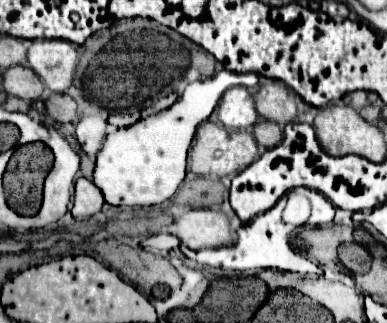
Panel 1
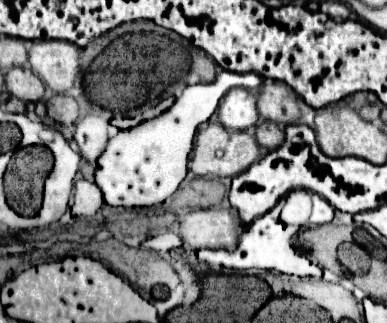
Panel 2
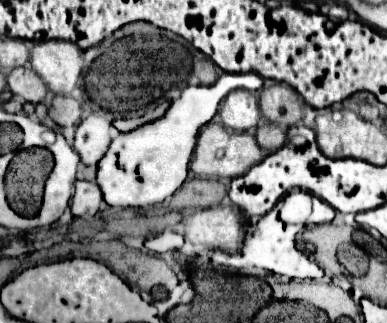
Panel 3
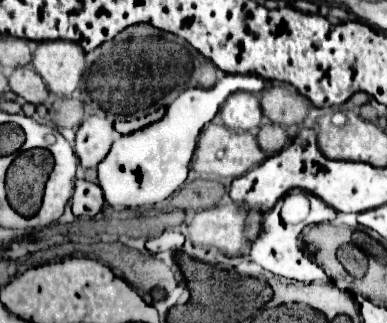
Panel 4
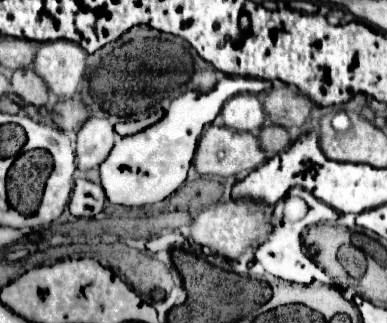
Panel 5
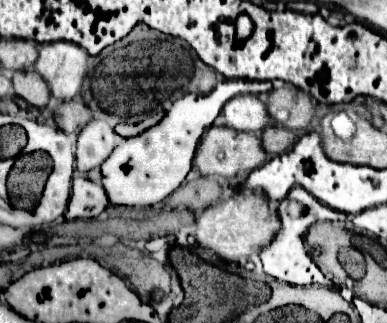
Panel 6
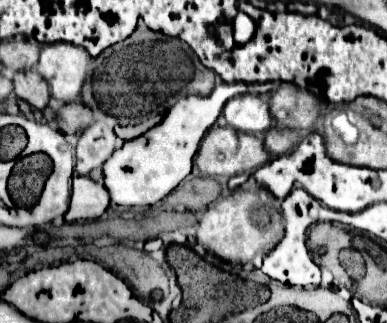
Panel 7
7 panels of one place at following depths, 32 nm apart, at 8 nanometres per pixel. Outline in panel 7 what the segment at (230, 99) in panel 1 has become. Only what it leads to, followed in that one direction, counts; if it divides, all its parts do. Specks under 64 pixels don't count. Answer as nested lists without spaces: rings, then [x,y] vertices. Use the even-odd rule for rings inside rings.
[[[254,94],[232,98],[224,106],[224,118],[228,126],[232,126],[234,130],[250,132],[250,134],[258,134],[258,132],[262,134],[274,124],[268,112],[268,104]]]

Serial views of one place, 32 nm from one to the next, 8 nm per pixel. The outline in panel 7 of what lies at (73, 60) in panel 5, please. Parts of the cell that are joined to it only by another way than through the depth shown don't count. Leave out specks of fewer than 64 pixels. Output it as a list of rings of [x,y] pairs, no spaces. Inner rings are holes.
[[[68,42],[44,44],[36,64],[38,74],[48,82],[50,94],[60,102],[72,102],[90,72],[90,54]]]

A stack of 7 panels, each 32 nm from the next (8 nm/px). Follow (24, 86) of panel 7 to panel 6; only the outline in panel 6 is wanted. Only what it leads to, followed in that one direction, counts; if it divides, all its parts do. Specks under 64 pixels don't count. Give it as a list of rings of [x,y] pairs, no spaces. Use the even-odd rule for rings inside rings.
[[[32,68],[30,70],[16,70],[12,84],[14,84],[16,96],[24,98],[28,104],[32,104],[36,108],[44,108],[48,104],[48,98],[50,98],[48,86],[44,84],[42,76],[38,72],[34,72]]]

